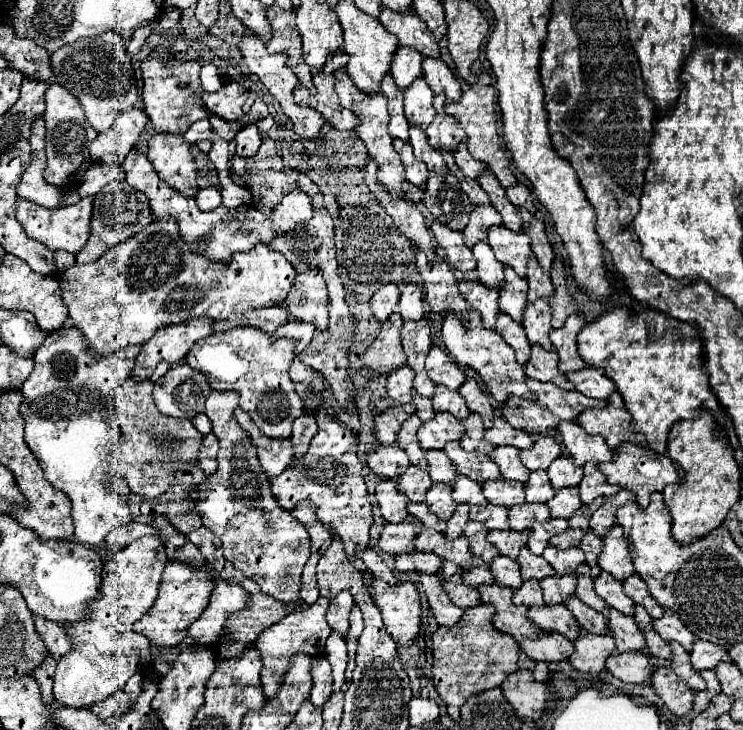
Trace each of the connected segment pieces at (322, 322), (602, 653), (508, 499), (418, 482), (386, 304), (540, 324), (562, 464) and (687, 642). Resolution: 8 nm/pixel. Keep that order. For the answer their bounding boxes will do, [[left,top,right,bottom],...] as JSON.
[[287,271,329,331],[571,633,615,673],[483,479,525,507],[397,467,433,503],[371,285,399,323],[523,303,553,351],[547,457,583,489],[653,611,697,653]]

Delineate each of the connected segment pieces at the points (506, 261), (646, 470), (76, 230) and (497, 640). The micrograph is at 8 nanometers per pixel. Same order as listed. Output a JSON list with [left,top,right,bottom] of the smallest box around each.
[[489,227,533,277],[599,443,685,509],[17,197,93,253],[433,605,519,709]]

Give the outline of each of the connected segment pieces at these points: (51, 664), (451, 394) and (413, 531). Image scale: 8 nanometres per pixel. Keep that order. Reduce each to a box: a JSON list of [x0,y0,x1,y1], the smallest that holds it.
[[33,657,57,703],[433,385,469,421],[379,519,423,555]]

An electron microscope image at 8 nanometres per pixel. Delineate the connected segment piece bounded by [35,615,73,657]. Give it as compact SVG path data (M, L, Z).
M35 615L35 629L37 629L39 637L43 639L43 643L47 645L47 649L53 651L53 655L61 657L71 651L73 645L69 643L69 637L65 635L65 631L59 623L53 623L49 619L41 619L39 615Z

